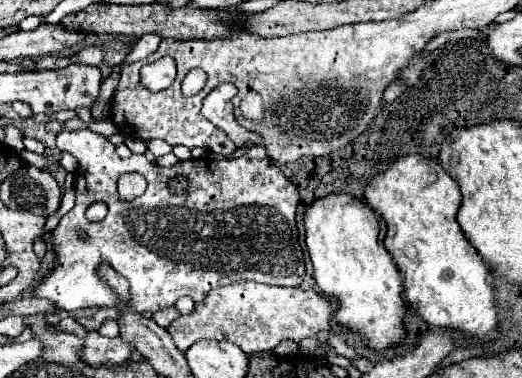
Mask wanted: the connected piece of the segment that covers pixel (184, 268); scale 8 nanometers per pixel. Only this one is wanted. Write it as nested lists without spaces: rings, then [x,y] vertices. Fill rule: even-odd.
[[[221,84],[213,88],[203,98],[203,116],[221,128],[233,141],[235,146],[243,148],[247,140],[255,140],[253,148],[247,148],[243,156],[233,160],[187,160],[177,162],[169,168],[157,166],[149,162],[145,156],[129,156],[119,158],[115,154],[113,144],[101,136],[91,132],[89,128],[83,130],[63,130],[57,134],[57,150],[69,152],[79,160],[75,170],[75,206],[69,210],[59,226],[53,232],[53,244],[57,252],[57,268],[51,276],[35,290],[37,298],[49,298],[57,304],[59,310],[77,312],[89,308],[115,308],[115,310],[133,310],[133,312],[159,312],[163,308],[175,306],[181,296],[191,296],[195,302],[203,302],[207,294],[219,286],[227,286],[241,280],[253,280],[273,286],[299,286],[299,242],[297,242],[297,224],[295,224],[295,210],[301,202],[297,188],[281,174],[281,170],[267,158],[265,146],[259,134],[245,130],[237,124],[233,116],[231,98],[237,94],[237,86]],[[125,172],[139,172],[147,178],[147,190],[143,196],[135,198],[133,202],[121,202],[117,198],[117,178]],[[183,174],[189,178],[189,192],[183,196],[169,194],[167,180],[169,176]],[[93,200],[103,200],[109,206],[107,216],[101,222],[87,222],[85,208]],[[107,264],[117,274],[129,280],[129,300],[121,302],[113,290],[99,278],[99,266]]]

